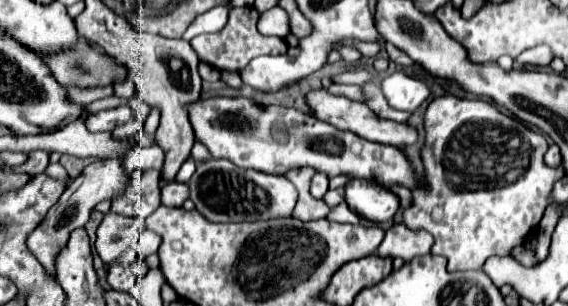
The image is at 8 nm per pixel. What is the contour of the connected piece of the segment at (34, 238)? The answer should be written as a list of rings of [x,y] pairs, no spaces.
[[[99,159],[83,169],[83,173],[63,191],[59,201],[47,211],[45,219],[27,237],[27,249],[43,263],[47,273],[55,273],[55,255],[65,245],[69,233],[75,227],[83,227],[89,221],[93,207],[101,201],[113,201],[131,185],[131,173],[123,167],[121,159]]]

